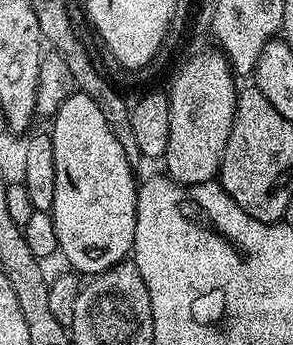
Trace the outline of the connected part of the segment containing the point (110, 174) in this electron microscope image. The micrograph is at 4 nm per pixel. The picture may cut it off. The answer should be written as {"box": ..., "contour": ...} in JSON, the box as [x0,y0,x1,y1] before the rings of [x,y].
{"box":[48,90,138,278],"contour":[[[75,90],[71,96],[64,98],[64,102],[55,110],[52,123],[54,129],[49,129],[48,135],[52,138],[52,151],[56,153],[56,198],[54,199],[54,225],[56,226],[56,238],[58,239],[58,251],[71,264],[73,271],[78,274],[87,272],[87,277],[93,278],[100,272],[107,272],[117,264],[123,263],[131,255],[134,247],[134,235],[136,234],[136,206],[138,205],[138,184],[134,180],[135,169],[130,164],[120,143],[116,140],[112,130],[109,129],[108,121],[104,118],[102,111],[92,102],[92,98],[86,93]]]}

